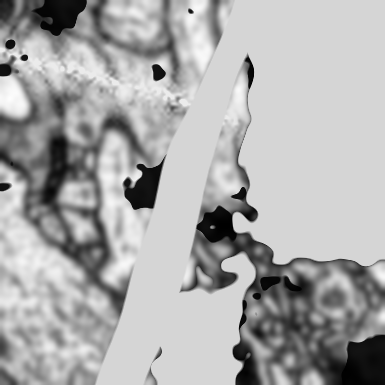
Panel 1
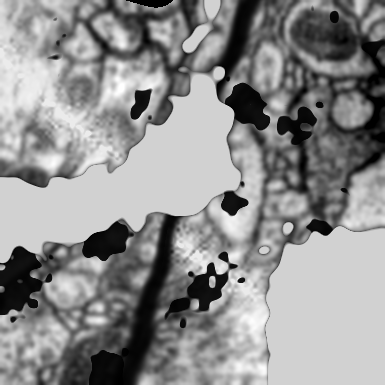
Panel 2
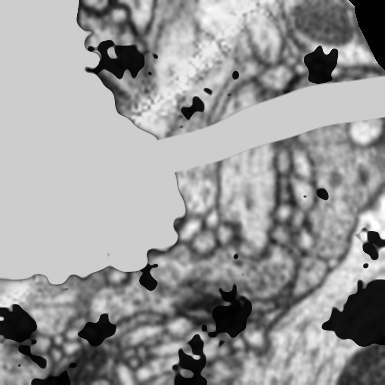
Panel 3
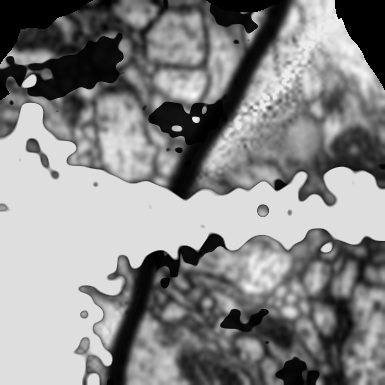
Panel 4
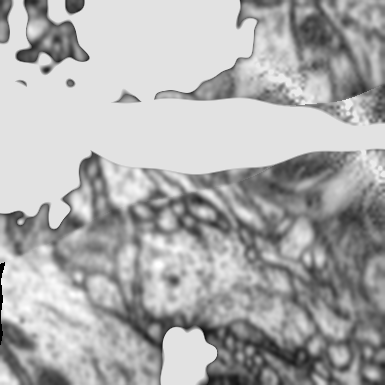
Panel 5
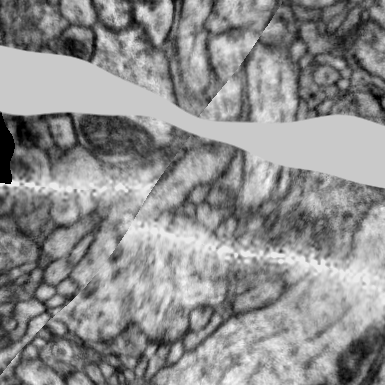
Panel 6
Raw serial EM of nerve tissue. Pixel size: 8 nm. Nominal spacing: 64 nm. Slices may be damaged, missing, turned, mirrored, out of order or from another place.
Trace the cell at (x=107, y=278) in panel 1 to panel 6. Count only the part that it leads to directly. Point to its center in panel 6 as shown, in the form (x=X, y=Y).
(x=271, y=86)

